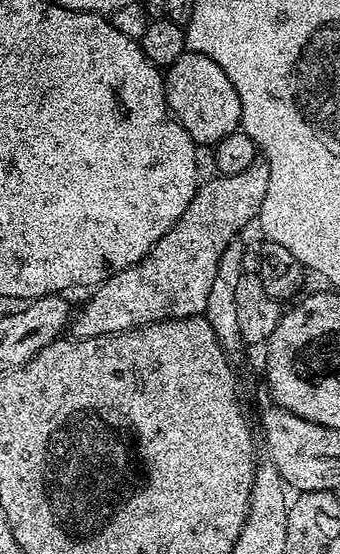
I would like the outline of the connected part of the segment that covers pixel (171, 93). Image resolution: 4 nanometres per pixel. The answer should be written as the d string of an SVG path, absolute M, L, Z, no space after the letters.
M187 52L173 62L165 71L166 105L175 120L188 132L190 139L199 147L212 148L224 136L239 129L242 121L240 96L232 88L232 80L224 76L224 68L203 54Z

